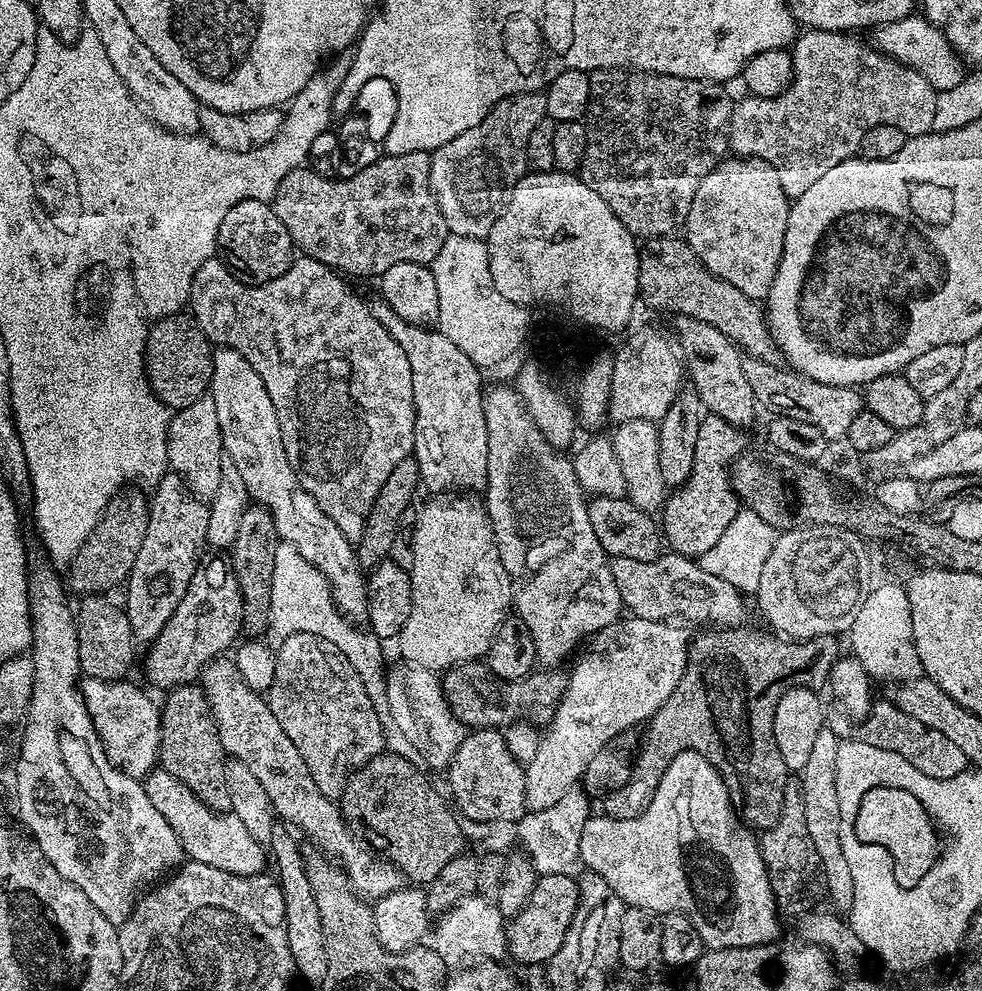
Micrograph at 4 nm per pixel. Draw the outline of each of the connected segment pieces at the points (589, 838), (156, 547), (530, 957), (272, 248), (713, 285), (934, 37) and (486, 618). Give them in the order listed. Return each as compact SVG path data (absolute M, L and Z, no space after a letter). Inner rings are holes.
M695 750L691 752L683 752L682 754L678 754L677 756L669 759L667 763L665 763L664 770L659 773L660 781L654 785L651 789L652 793L652 801L646 805L643 812L640 813L639 816L635 816L634 818L626 818L625 820L615 820L614 818L610 818L609 816L603 814L592 814L589 816L588 821L585 822L585 828L581 830L581 842L580 842L580 854L579 854L579 863L584 863L586 867L589 868L592 872L597 872L599 879L603 881L603 883L608 884L615 890L618 894L618 898L622 898L624 900L625 905L630 908L645 908L646 910L650 910L651 912L655 912L657 914L663 914L665 912L681 912L682 914L686 914L690 918L690 922L694 922L694 926L698 926L698 934L702 934L702 942L704 943L705 949L710 948L753 948L754 946L758 946L762 942L769 942L768 940L772 940L776 935L780 932L780 920L776 917L776 911L778 911L778 905L776 903L776 896L772 893L772 884L768 881L768 868L764 864L764 859L762 858L762 854L760 853L760 846L757 840L757 837L752 837L754 834L753 829L751 827L745 826L741 821L736 821L736 812L732 809L732 796L728 793L728 784L723 780L725 778L722 775L722 772L719 768L716 768L713 764L713 761L709 759L707 755L703 752L697 752Z
M179 475L167 480L164 487L155 485L153 493L148 505L146 536L126 581L128 597L122 600L122 607L130 618L133 641L143 646L151 646L170 621L196 572L200 547L205 547L208 539L209 505L192 495ZM183 528L192 532L192 536L180 536Z
M567 871L550 873L539 877L524 908L506 924L509 957L513 956L520 964L547 965L548 960L562 946L568 928L580 906L581 885L575 884Z
M243 200L232 204L230 210L226 210L226 218L222 218L222 226L218 226L216 247L221 253L224 251L223 259L233 269L256 282L286 274L294 259L290 234L286 226L282 226L282 218L278 218L275 207L266 200Z
M675 235L657 236L639 249L640 290L639 299L648 304L661 304L672 314L698 318L729 336L751 359L767 364L779 365L782 357L780 349L772 341L765 313L761 305L751 300L738 286L730 286L722 278L710 274L706 266L690 250L690 246Z
M913 14L889 24L881 24L875 29L874 36L876 36L875 47L879 48L885 56L891 56L893 60L899 60L907 68L913 68L915 72L922 74L922 78L930 82L935 92L954 90L954 86L964 81L965 65L956 51L948 45L944 33L934 27L929 20L925 20L923 15Z
M456 494L453 500L440 500L444 498L432 498L428 505L420 512L420 517L416 520L416 529L412 532L412 564L410 563L410 575L412 578L412 605L410 606L410 618L406 626L402 626L398 643L400 652L408 659L409 665L425 668L437 674L445 670L452 670L455 664L464 664L467 660L476 660L483 652L487 653L491 649L496 633L501 631L504 615L510 612L513 607L512 590L514 587L513 577L509 576L508 569L504 567L504 559L498 554L496 539L492 533L492 523L488 521L488 513L479 503L471 504L468 500L463 500L463 495Z

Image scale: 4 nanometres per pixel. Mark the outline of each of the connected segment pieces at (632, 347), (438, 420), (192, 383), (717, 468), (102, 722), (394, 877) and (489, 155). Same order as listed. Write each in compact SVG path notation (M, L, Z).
M648 328L632 333L613 355L609 421L614 424L634 420L659 422L677 403L680 376L682 380L682 364L677 353L658 333Z
M380 302L375 305L374 311L376 317L382 322L382 326L386 326L386 330L398 342L398 346L402 346L402 350L406 354L406 358L410 362L410 370L412 371L412 385L414 386L414 394L412 395L412 405L416 411L416 421L414 422L414 434L412 435L411 455L414 457L418 470L420 471L420 479L423 487L433 488L433 493L440 494L443 488L456 488L452 490L464 490L460 488L476 488L483 489L488 483L488 475L486 474L486 454L488 453L488 431L486 430L486 414L484 413L484 391L486 384L480 381L482 376L481 369L477 368L474 361L466 358L466 354L462 354L462 350L458 350L458 346L454 346L454 342L450 342L450 338L446 338L438 330L432 328L419 328L410 322L406 322L402 318L398 318L398 314L394 314L394 310L390 310L390 306Z
M173 314L152 325L148 334L146 371L153 392L163 404L167 404L169 409L179 410L209 391L213 351L213 345L191 315Z
M711 414L705 415L700 423L698 430L697 444L694 446L693 470L689 478L683 485L677 487L665 499L662 509L662 536L673 553L678 556L687 556L689 558L703 558L709 552L715 552L720 546L721 540L729 535L728 527L736 520L736 515L742 509L742 501L732 489L730 479L730 469L733 463L745 455L744 448L745 433L736 428L730 422Z
M87 678L80 684L80 693L84 695L86 710L90 714L101 742L104 743L105 752L114 750L114 742L116 742L116 750L118 748L124 750L124 746L128 746L128 750L134 748L136 752L136 746L142 746L144 740L146 746L150 746L148 744L150 740L152 742L160 740L161 712L154 712L157 701L153 697L148 697L142 689L128 683L127 679Z
M224 659L209 660L200 673L198 684L207 696L227 755L249 767L254 778L262 782L262 790L266 790L270 798L273 813L289 825L297 824L310 839L316 840L317 846L325 851L322 852L347 872L352 888L364 900L375 902L395 892L402 884L400 869L395 864L389 864L354 835L345 824L337 801L318 790L306 762L297 759L293 763L292 772L287 772L280 765L280 751L292 748L290 738L286 738L282 726L278 726L278 718L274 718L267 699L259 691L253 691L243 680L235 659Z
M543 91L523 92L521 96L498 102L484 123L458 134L458 138L431 153L430 186L451 235L475 240L487 237L505 195L508 176L515 177L516 163L524 160L524 147L530 130L545 118Z

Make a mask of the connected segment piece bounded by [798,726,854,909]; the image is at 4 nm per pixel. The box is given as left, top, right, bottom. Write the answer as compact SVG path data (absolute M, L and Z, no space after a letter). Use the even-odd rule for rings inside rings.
M825 726L818 730L818 738L814 738L814 747L806 758L806 766L798 773L800 782L800 798L804 817L804 828L812 842L811 850L820 860L820 867L828 875L828 892L838 907L847 909L852 902L854 882L850 878L850 866L846 866L846 858L842 854L842 838L840 837L840 811L838 810L838 750L841 737L832 733L831 727Z

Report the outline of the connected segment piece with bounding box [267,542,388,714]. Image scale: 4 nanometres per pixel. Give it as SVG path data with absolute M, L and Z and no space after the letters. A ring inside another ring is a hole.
M283 542L277 546L275 579L269 584L267 615L270 617L270 628L277 632L277 637L283 638L290 634L305 632L318 634L326 642L334 642L334 646L338 646L338 650L346 654L350 666L358 670L377 712L387 713L386 670L384 670L384 652L380 649L381 641L369 631L359 632L356 629L359 627L353 626L348 617L337 610L324 575L314 566L310 566L310 562L306 562L306 558L302 558L302 554L294 550L294 546Z

